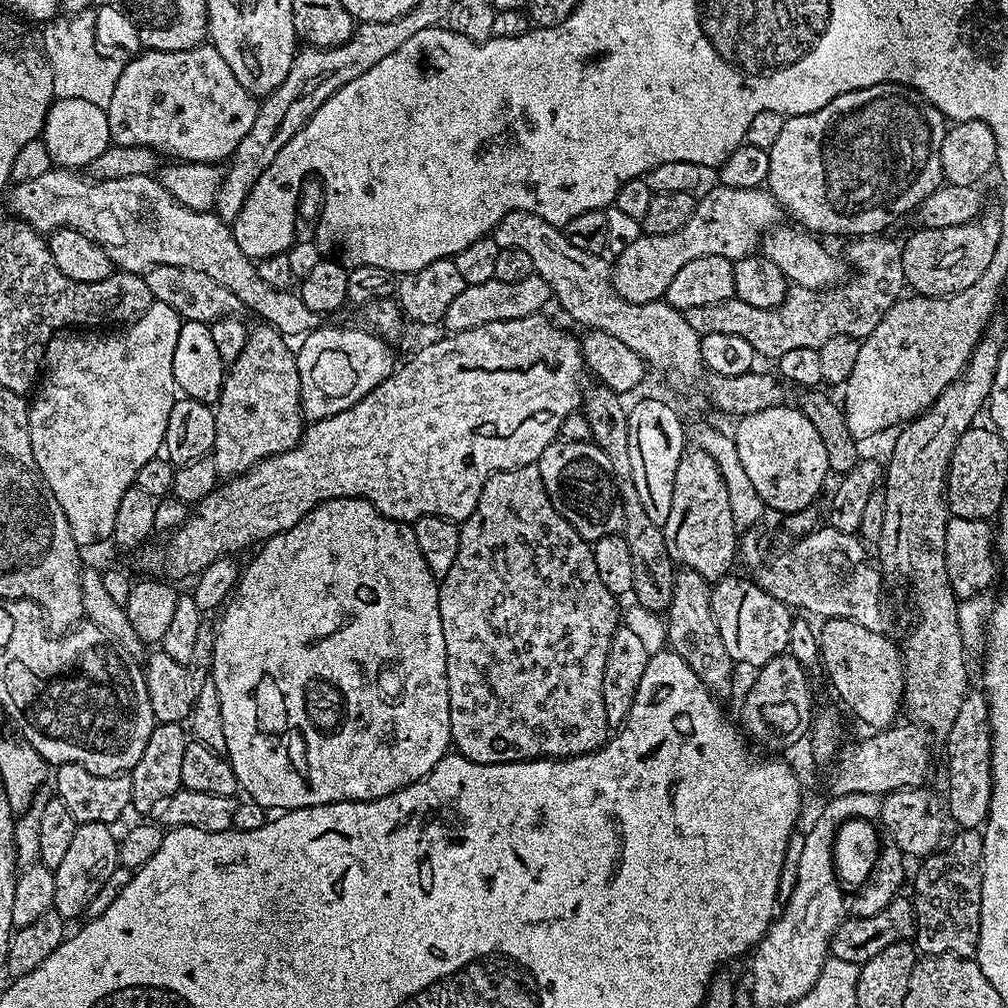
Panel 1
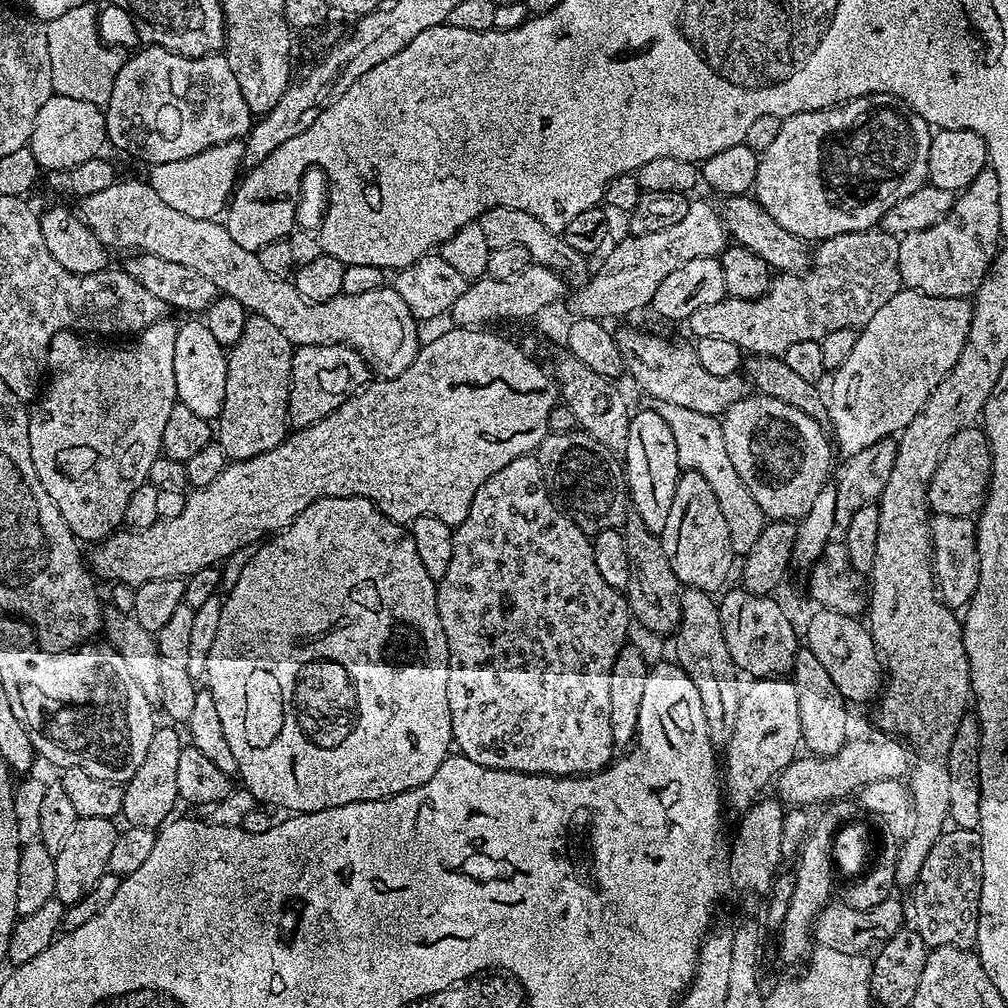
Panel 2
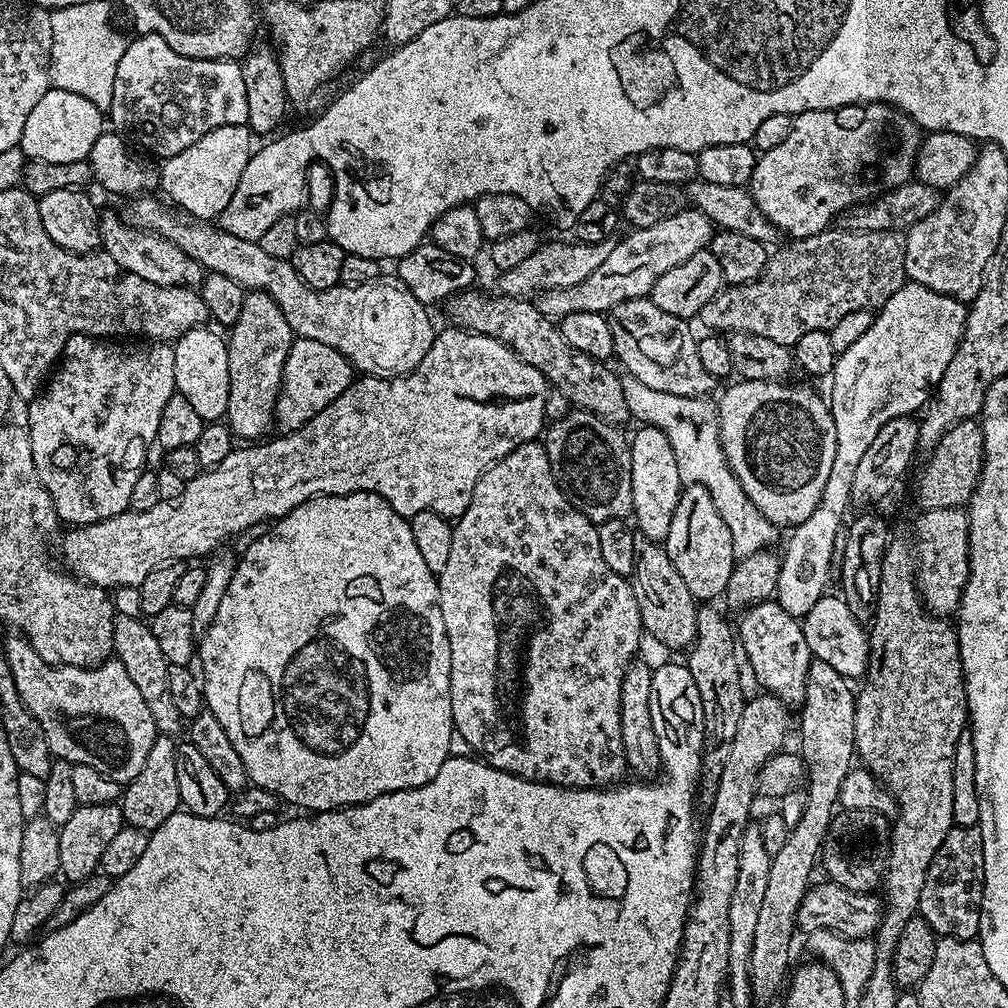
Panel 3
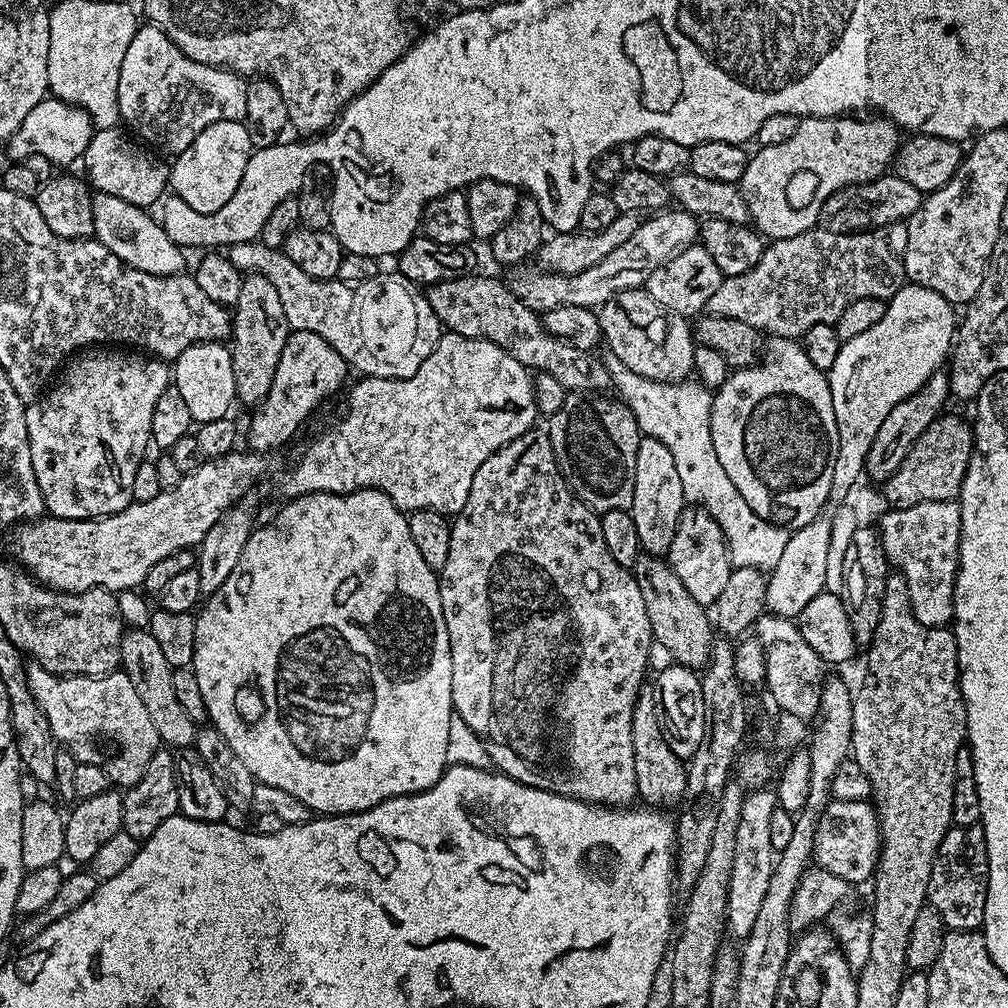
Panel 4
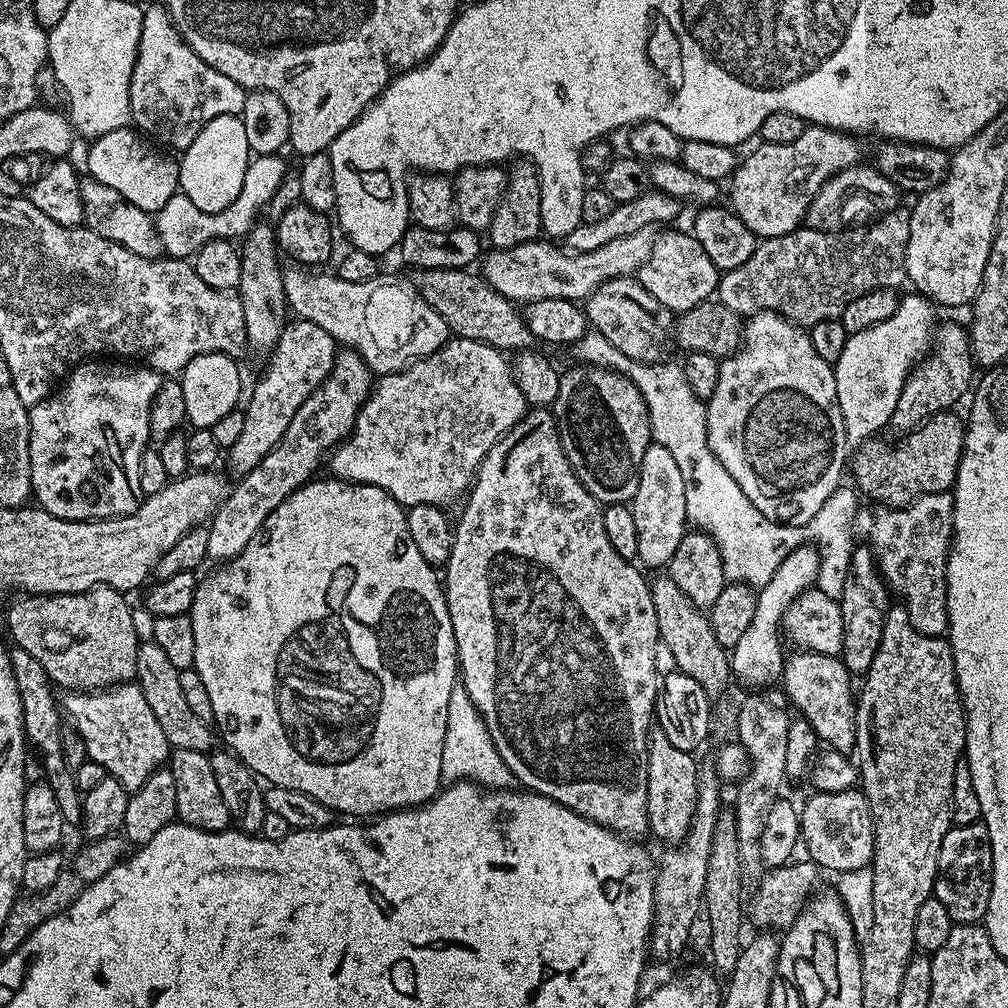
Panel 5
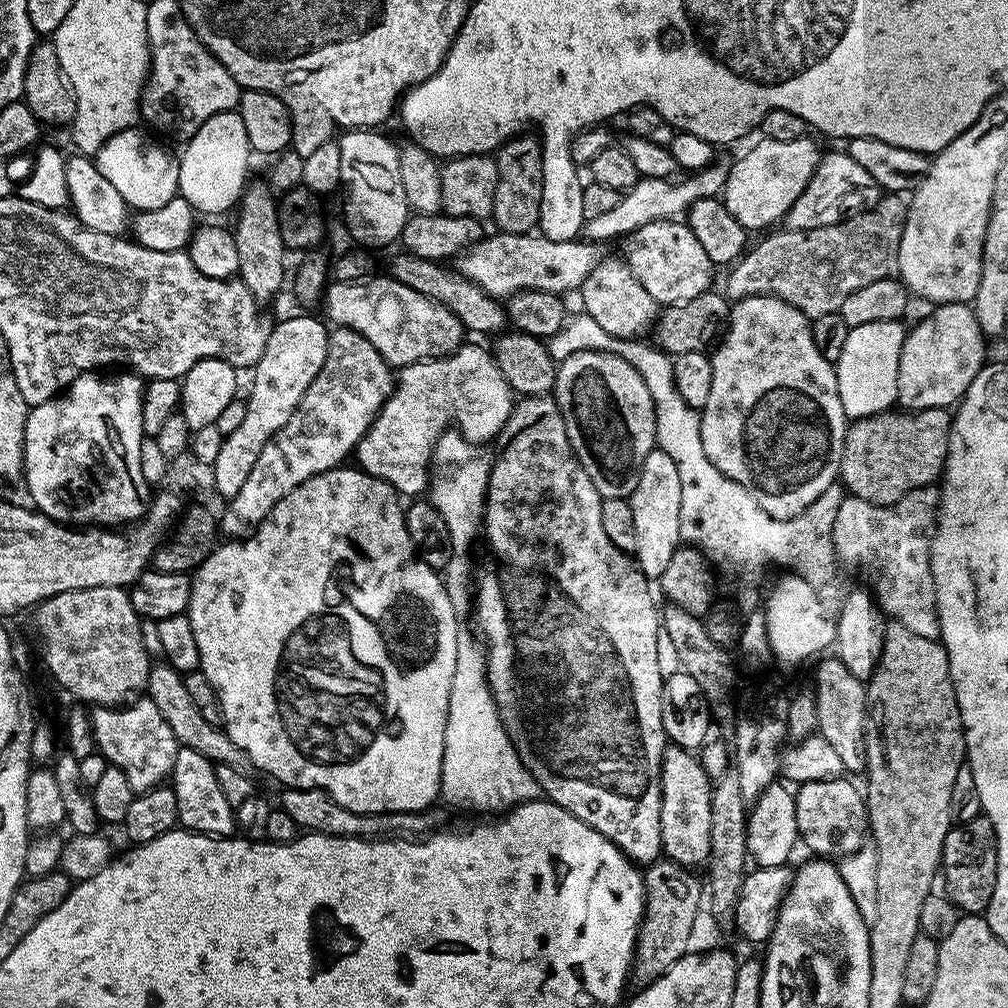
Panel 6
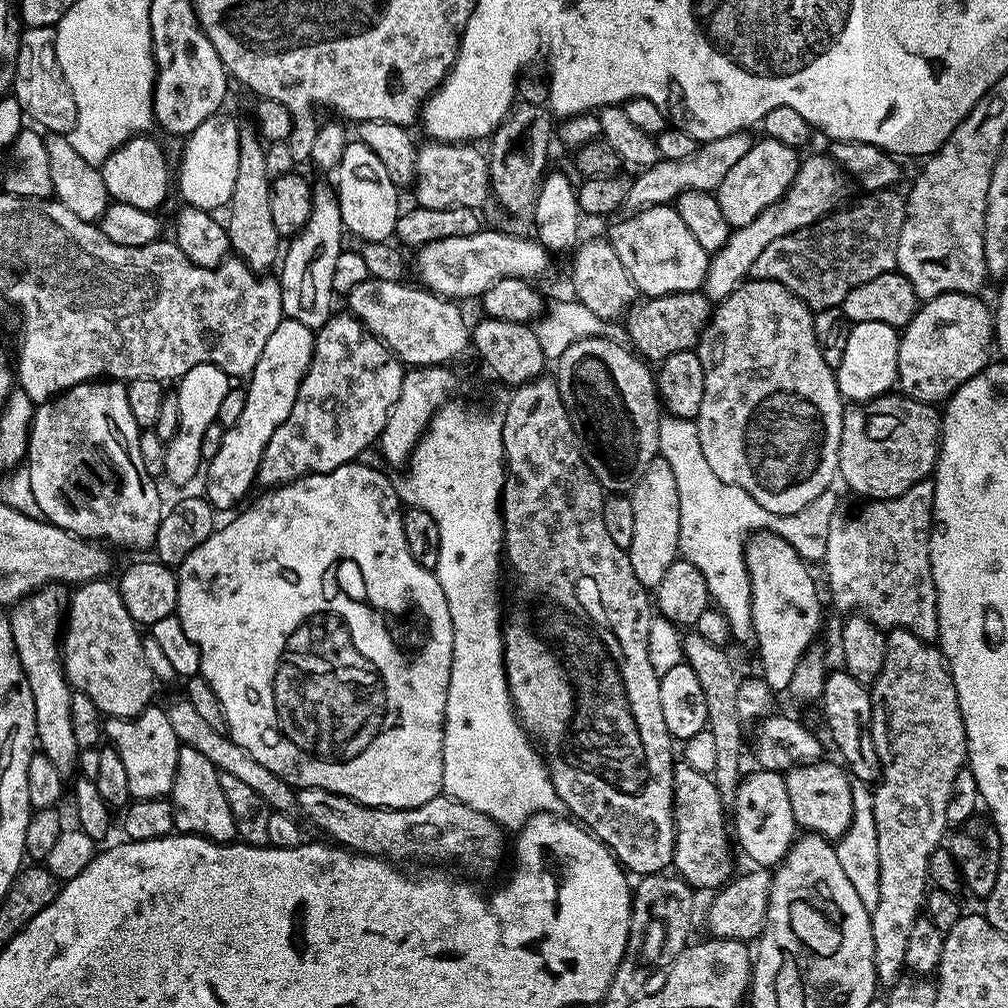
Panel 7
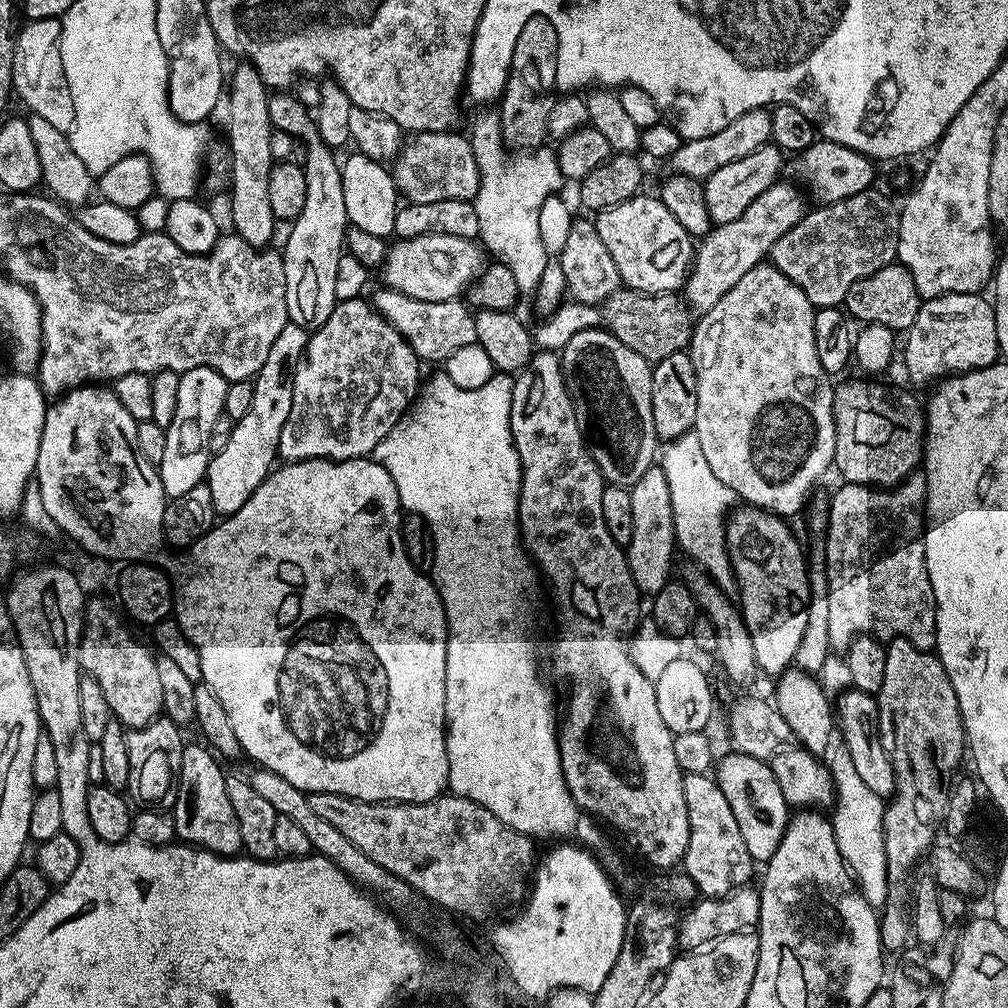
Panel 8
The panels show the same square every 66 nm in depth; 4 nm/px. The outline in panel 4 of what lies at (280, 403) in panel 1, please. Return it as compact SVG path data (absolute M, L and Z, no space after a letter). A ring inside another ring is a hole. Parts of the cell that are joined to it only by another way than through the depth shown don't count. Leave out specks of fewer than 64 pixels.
M245 275L242 290L238 293L238 302L232 312L230 337L236 399L241 405L259 406L266 398L270 382L274 382L274 370L278 370L278 358L282 358L282 346L286 346L289 331L286 310L282 310L278 290L274 290L270 278Z

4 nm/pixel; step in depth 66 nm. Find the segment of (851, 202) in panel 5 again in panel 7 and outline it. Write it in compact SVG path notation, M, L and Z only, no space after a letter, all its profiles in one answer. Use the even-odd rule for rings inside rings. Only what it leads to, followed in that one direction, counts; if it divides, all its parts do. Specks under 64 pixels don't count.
M805 155L786 194L782 194L778 202L766 206L766 210L762 210L762 214L758 214L754 222L746 222L746 226L733 230L726 246L711 253L702 289L704 295L713 302L725 300L737 286L744 283L752 271L754 262L758 262L758 254L762 254L762 250L766 250L766 246L770 246L774 238L794 234L794 230L802 230L841 207L846 200L844 195L848 192L848 184L850 185L848 173L832 161L831 155Z

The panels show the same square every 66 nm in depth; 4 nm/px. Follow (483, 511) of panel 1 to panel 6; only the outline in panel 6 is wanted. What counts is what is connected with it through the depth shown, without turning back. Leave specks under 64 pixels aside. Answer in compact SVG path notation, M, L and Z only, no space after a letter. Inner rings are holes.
M546 395L546 396L525 396L525 397L523 397L523 398L520 398L520 399L517 399L517 400L516 400L516 401L515 401L515 403L513 403L513 406L512 406L512 413L511 413L511 414L510 414L510 418L509 418L509 419L508 419L508 420L507 420L507 421L506 421L506 422L505 422L505 424L504 424L504 429L503 429L503 430L502 430L502 431L500 431L500 434L499 434L499 437L498 437L498 445L499 445L499 444L500 444L500 460L498 460L498 458L496 458L496 459L493 459L493 460L492 460L492 474L491 474L491 476L490 476L490 478L489 478L489 479L488 479L488 499L487 499L487 500L485 500L485 502L484 502L484 523L483 523L483 528L482 528L482 536L483 536L483 539L485 539L485 538L486 538L486 539L488 539L488 548L489 548L489 550L490 550L490 551L492 551L492 552L493 552L493 554L494 554L494 555L496 555L496 556L497 556L497 558L498 558L498 559L500 559L500 560L501 560L501 562L502 562L502 563L504 563L504 564L488 564L488 565L486 565L486 566L485 566L485 568L484 568L484 569L482 569L482 570L481 570L481 572L480 572L480 581L478 581L478 582L477 582L477 584L476 584L476 581L475 581L475 584L474 584L474 604L475 604L475 600L476 600L476 624L477 624L477 626L478 626L478 627L480 627L480 632L481 632L481 633L480 633L480 632L479 632L479 635L480 635L480 636L481 636L481 637L482 637L482 644L483 644L483 647L484 647L484 648L485 648L485 649L486 649L486 679L487 679L487 681L488 681L488 689L490 689L490 690L491 690L491 692L492 692L492 697L493 697L493 698L494 698L494 702L495 702L495 703L496 703L496 709L497 709L497 710L498 710L498 714L499 714L499 715L500 715L500 721L501 721L501 722L502 722L502 726L503 726L503 727L504 727L504 729L505 729L505 730L506 730L506 734L507 734L507 735L508 735L508 737L509 737L509 738L510 738L510 742L511 742L511 743L512 743L512 745L513 745L513 746L514 746L514 750L515 750L515 751L516 751L516 753L517 753L517 754L518 754L518 758L519 758L519 759L520 759L520 761L521 761L521 762L522 762L522 766L526 766L526 770L527 770L527 771L528 771L528 773L530 773L530 774L531 774L531 776L532 776L532 777L533 777L533 778L535 778L535 780L536 780L536 781L537 781L537 782L538 782L538 786L539 786L539 787L540 787L540 790L541 790L541 793L543 793L543 795L544 795L544 796L545 796L545 797L547 797L547 799L549 799L549 800L551 800L551 801L552 801L552 803L554 803L554 804L557 804L557 805L558 805L558 806L562 806L562 807L563 807L563 808L564 808L564 809L566 809L566 811L567 811L567 812L569 812L569 813L570 813L570 814L574 814L574 818L578 818L578 819L579 819L579 820L581 820L581 821L582 821L582 822L586 822L586 826L590 826L590 827L591 827L591 828L593 828L593 829L594 829L594 830L598 830L598 834L602 834L602 835L603 835L603 836L604 836L604 837L605 837L605 838L607 838L607 839L608 839L608 840L609 840L609 841L610 841L610 842L614 842L614 846L615 846L615 847L616 847L616 848L620 848L620 849L621 849L621 850L622 850L622 851L623 851L623 852L624 852L624 854L625 854L625 856L627 856L627 857L628 857L628 859L629 859L629 860L631 860L631 861L633 861L633 862L635 862L635 863L636 863L636 864L637 864L637 865L640 865L640 866L647 866L647 865L649 865L649 864L651 864L651 863L653 863L653 862L655 862L655 861L657 861L657 860L659 860L659 859L661 859L661 856L662 856L662 822L661 822L661 821L660 821L660 811L661 811L661 810L662 810L662 786L661 786L661 785L660 785L660 767L661 767L661 766L662 766L662 758L663 758L663 757L664 757L664 749L665 749L665 747L666 747L666 721L665 721L665 719L664 719L664 682L665 682L665 679L666 679L666 677L665 677L665 676L663 676L663 675L662 675L662 673L661 673L661 672L660 672L660 667L659 667L659 666L658 666L658 634L659 634L659 633L660 633L660 631L662 631L662 608L661 608L661 605L659 605L659 606L658 606L658 605L656 605L656 596L657 596L657 593L656 593L656 592L655 592L655 591L654 591L654 588L653 588L653 592L654 592L654 593L652 593L652 588L651 588L651 586L650 586L650 585L648 585L648 584L651 584L651 583L650 583L650 580L649 580L649 577L646 577L646 576L644 576L644 575L643 575L643 574L642 574L642 570L641 570L641 569L640 569L640 568L639 568L639 566L637 566L637 565L636 565L636 562L635 562L635 559L633 559L633 557L632 557L632 556L631 556L631 555L629 555L629 553L627 553L627 552L623 552L623 551L622 551L622 550L618 550L618 546L614 546L614 542L610 542L610 538L609 538L609 536L608 536L608 535L607 535L607 534L606 534L606 529L605 529L605 528L604 528L604 527L602 527L602 506L603 506L603 505L604 505L604 501L605 501L605 499L604 499L604 497L602 497L602 496L600 496L600 495L599 495L599 494L598 494L598 490L597 490L597 489L596 489L596 487L595 487L595 486L594 486L594 482L590 482L590 474L586 474L586 470L582 470L582 462L578 462L578 458L577 458L577 457L576 457L576 455L575 455L575 454L574 454L574 450L573 450L573 449L572 449L572 447L571 447L571 446L570 446L570 438L566 438L566 422L562 422L562 414L561 414L561 413L560 413L560 411L559 411L559 410L558 410L558 406L557 406L557 405L556 405L556 401L555 401L555 399L553 399L553 397L552 397L552 396L551 396L551 395Z

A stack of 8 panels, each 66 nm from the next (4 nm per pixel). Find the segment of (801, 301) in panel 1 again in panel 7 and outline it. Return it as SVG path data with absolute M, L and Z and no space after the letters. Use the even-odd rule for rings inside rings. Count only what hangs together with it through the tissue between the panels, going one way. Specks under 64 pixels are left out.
M891 188L865 191L861 200L856 200L853 204L845 203L818 222L802 230L794 230L794 234L774 238L774 242L770 242L770 246L758 254L758 262L754 262L751 275L757 280L773 280L786 286L786 290L802 298L802 302L813 310L841 307L846 294L850 294L854 286L862 286L862 282L870 282L870 278L878 278L878 274L897 271L898 238L906 218L906 200L898 193Z

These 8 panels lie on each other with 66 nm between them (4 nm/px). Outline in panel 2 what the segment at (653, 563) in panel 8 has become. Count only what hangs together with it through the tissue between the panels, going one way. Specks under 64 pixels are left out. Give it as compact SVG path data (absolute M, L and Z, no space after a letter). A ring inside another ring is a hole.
M655 407L644 408L632 416L622 463L624 475L628 478L631 511L658 534L666 526L666 517L670 515L670 505L674 503L674 490L682 469L678 462L678 446L674 446L674 433Z

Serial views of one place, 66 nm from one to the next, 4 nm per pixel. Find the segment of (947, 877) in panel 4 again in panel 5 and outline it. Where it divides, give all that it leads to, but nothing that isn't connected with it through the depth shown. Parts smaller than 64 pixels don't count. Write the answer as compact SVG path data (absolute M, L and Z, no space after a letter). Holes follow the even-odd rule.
M982 822L957 824L948 829L938 850L934 895L958 924L979 924L990 906L992 889L992 847L990 834Z

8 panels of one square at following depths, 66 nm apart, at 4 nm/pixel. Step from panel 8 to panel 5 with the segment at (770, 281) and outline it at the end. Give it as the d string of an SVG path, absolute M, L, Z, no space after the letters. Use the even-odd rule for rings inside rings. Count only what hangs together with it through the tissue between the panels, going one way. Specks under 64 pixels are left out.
M756 312L753 316L744 320L744 338L740 341L740 347L731 356L720 360L718 370L718 386L714 386L714 394L706 401L708 413L706 414L706 430L708 431L708 441L710 450L730 470L730 478L742 486L742 494L754 502L756 509L766 518L776 521L778 524L794 524L803 526L809 524L822 510L822 502L834 494L834 490L841 487L842 480L840 474L846 470L846 456L844 451L850 448L846 434L844 433L844 423L842 422L842 410L838 406L838 390L836 389L836 369L822 358L818 358L818 350L814 350L814 342L807 327L795 324L785 316L780 316L777 312Z

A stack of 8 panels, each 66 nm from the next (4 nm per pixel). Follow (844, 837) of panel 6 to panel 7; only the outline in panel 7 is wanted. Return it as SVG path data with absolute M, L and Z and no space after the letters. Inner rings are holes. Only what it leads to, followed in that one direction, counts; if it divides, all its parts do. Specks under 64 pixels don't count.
M800 763L783 773L790 810L794 810L797 829L833 842L843 838L854 814L853 781L839 763Z

